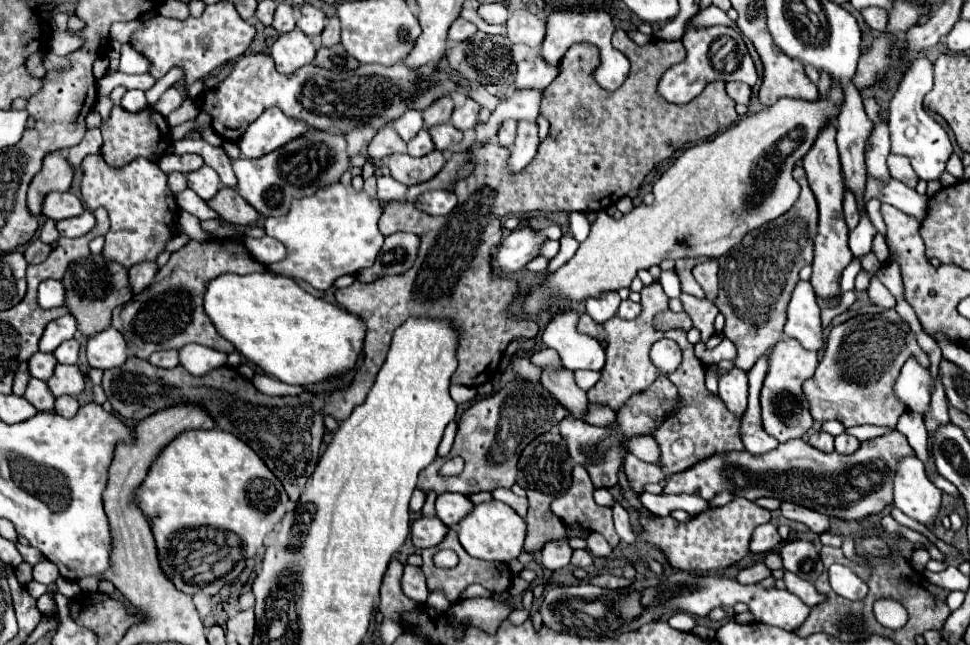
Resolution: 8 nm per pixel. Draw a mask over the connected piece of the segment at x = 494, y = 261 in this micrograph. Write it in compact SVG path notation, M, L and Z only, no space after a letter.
M551 225L545 229L523 227L511 231L499 245L497 255L491 257L491 265L501 273L515 273L523 269L535 255L539 255L539 245L545 239L559 239L561 227Z

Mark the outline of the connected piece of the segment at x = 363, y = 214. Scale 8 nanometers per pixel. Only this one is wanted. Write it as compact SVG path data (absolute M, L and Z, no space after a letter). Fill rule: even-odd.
M391 175L379 177L377 199L369 199L365 191L355 191L353 187L343 187L341 183L337 183L319 189L317 195L313 197L295 201L285 217L267 217L265 219L267 235L279 239L289 251L289 255L283 261L273 263L271 269L279 275L305 279L305 283L301 281L297 283L314 297L322 298L321 291L329 289L337 277L353 275L359 269L373 265L383 245L383 235L377 229L383 205L393 199L405 201L407 199L405 191L407 187L395 181Z

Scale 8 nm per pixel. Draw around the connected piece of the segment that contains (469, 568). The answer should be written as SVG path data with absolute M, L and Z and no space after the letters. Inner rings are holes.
M451 527L449 533L447 533L447 537L445 537L437 547L433 547L433 549L431 549L431 547L429 547L429 549L423 549L423 551L421 551L421 557L423 557L423 567L421 567L421 569L423 569L423 573L425 573L429 593L433 593L433 591L443 591L449 603L461 601L461 593L463 593L469 585L473 585L473 583L479 583L479 585L483 585L483 587L493 587L493 591L497 591L497 593L505 591L505 589L511 585L511 571L509 571L507 565L503 565L503 563L497 565L497 563L491 563L491 561L473 559L473 557L469 557L469 555L465 553L465 549L461 547L461 543L457 541L457 527ZM439 549L453 549L453 551L459 555L459 565L457 565L455 569L439 569L439 567L435 567L431 559L433 559L433 555L435 555Z

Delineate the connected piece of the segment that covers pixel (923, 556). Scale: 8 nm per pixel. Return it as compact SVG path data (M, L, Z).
M919 547L919 549L915 549L913 551L913 557L911 557L911 565L913 565L913 569L919 569L919 573L923 573L925 571L925 565L929 563L929 551L925 549L925 547Z

